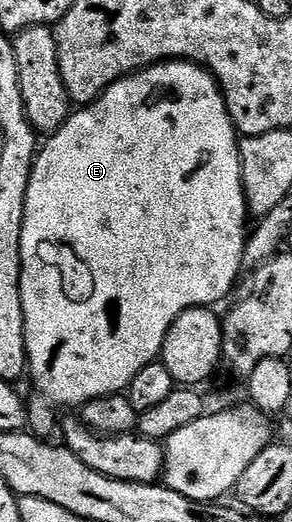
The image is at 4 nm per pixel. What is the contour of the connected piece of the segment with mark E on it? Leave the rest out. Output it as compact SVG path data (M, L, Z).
M161 61L158 65L152 65L149 69L140 69L136 73L129 73L127 77L116 81L108 89L104 90L95 101L90 104L77 108L75 112L65 121L64 126L47 138L43 142L42 148L36 154L36 161L32 164L32 178L30 187L26 191L26 215L22 223L22 275L20 276L20 294L22 295L22 311L24 312L24 338L26 339L26 351L28 352L28 373L32 377L32 385L40 389L40 397L30 401L29 432L40 440L51 440L54 429L58 427L58 411L55 405L73 405L79 407L87 403L90 399L105 397L111 393L124 393L129 383L152 361L160 356L160 350L164 348L164 340L178 315L182 315L191 309L201 307L216 307L216 304L227 295L231 294L237 288L238 278L241 276L240 269L244 265L244 244L248 242L250 232L250 214L247 209L247 198L244 196L244 174L240 164L240 147L238 144L238 134L236 128L232 125L230 115L226 111L224 96L220 94L220 87L216 84L212 74L203 69L201 65L193 65L191 61Z

